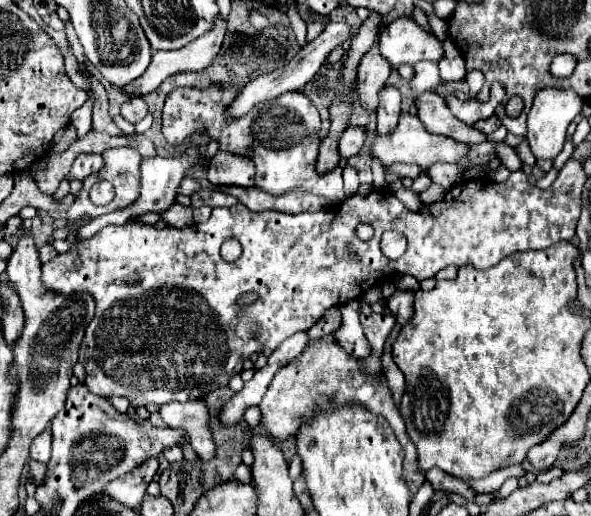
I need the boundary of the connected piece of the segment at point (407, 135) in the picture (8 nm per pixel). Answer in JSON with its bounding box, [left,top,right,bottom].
[370,113,468,171]

